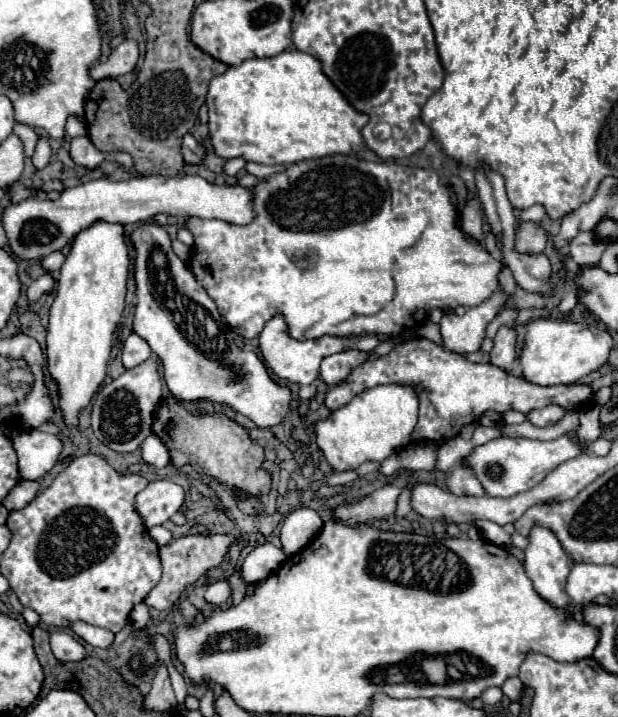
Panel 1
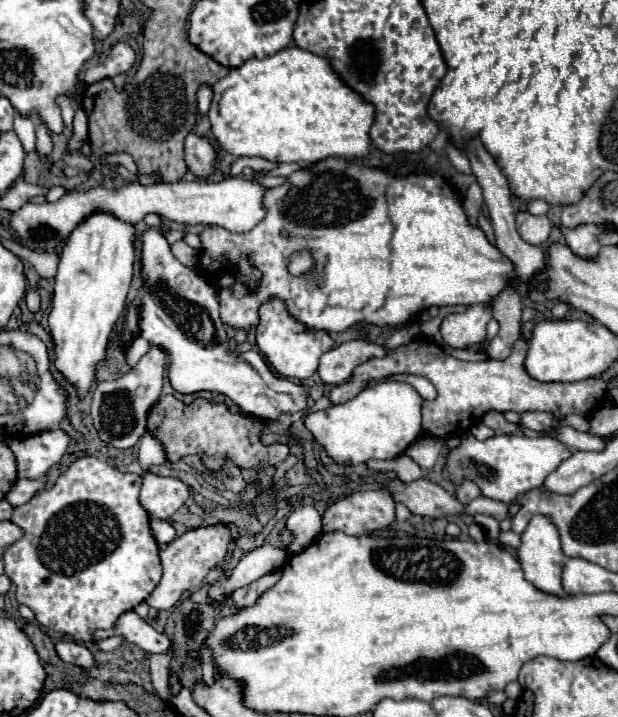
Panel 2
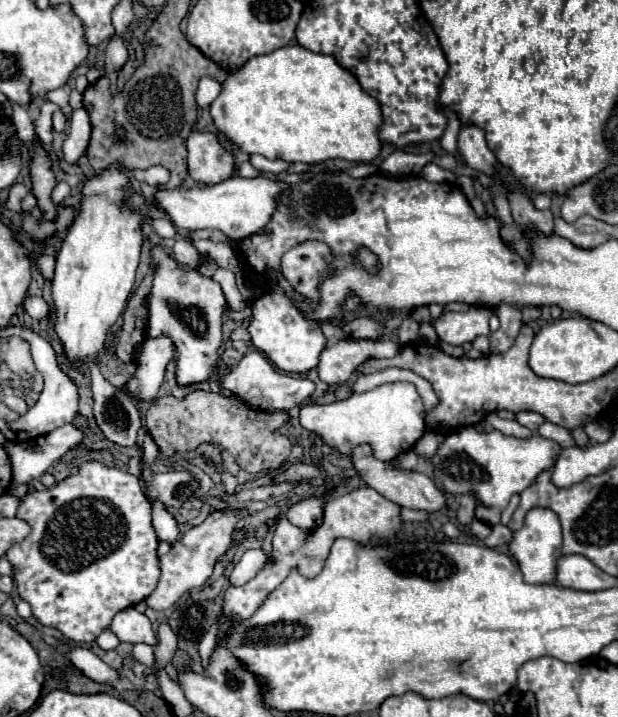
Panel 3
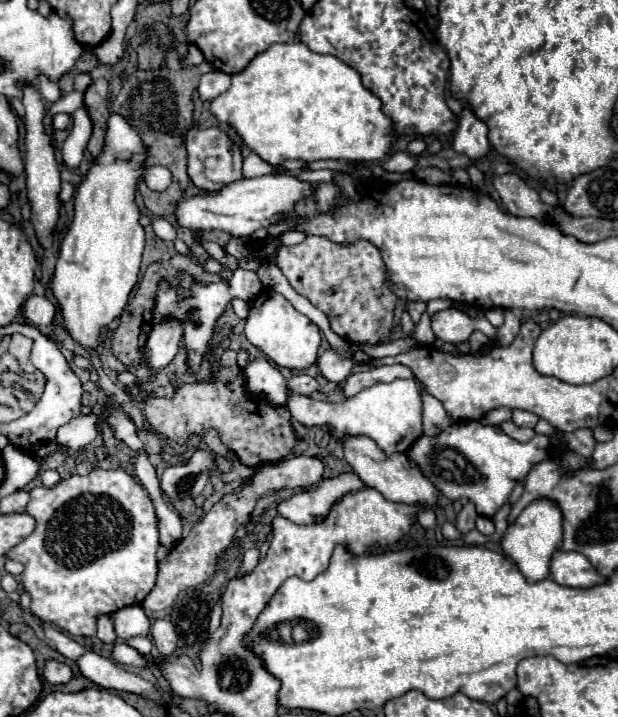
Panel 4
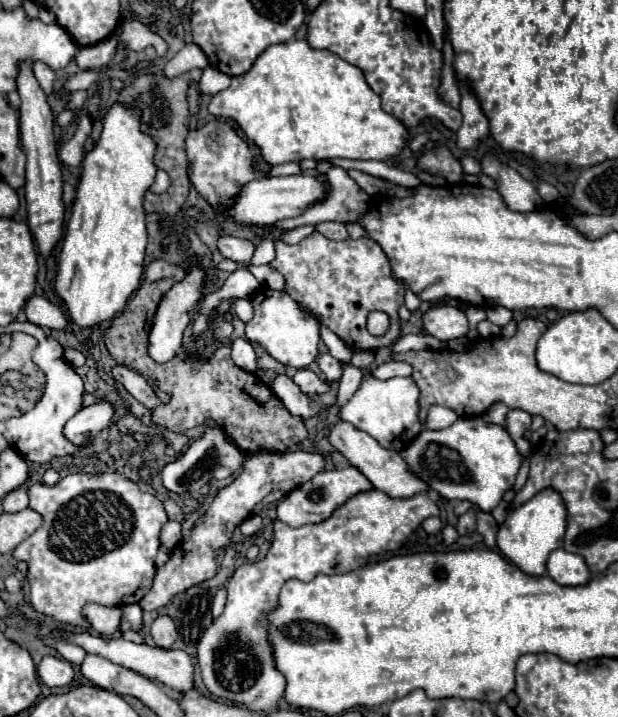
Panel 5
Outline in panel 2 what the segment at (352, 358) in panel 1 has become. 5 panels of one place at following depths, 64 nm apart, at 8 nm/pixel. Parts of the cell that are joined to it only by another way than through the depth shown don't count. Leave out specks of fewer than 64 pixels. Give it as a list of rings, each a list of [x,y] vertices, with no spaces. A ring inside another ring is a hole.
[[[350,340],[334,346],[320,358],[318,374],[324,384],[344,384],[350,376],[352,370],[370,360],[370,358],[384,358],[390,350],[384,344],[374,344],[368,340]]]

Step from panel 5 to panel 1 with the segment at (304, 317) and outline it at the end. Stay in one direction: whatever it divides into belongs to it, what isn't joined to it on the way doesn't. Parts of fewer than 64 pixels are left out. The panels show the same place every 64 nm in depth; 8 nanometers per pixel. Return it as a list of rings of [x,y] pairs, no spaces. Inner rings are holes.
[[[276,314],[272,316],[266,324],[264,324],[264,330],[260,332],[258,336],[258,342],[260,342],[260,350],[262,350],[262,356],[266,360],[266,364],[272,368],[272,372],[278,376],[278,378],[284,378],[288,382],[296,382],[296,384],[310,384],[312,380],[318,378],[318,368],[320,368],[320,360],[324,356],[330,356],[330,354],[336,354],[340,350],[346,350],[346,348],[360,348],[360,350],[374,350],[380,340],[376,336],[362,336],[358,338],[356,342],[350,342],[350,340],[344,340],[344,338],[336,338],[336,336],[320,336],[316,340],[296,340],[288,334],[288,324],[286,320]]]

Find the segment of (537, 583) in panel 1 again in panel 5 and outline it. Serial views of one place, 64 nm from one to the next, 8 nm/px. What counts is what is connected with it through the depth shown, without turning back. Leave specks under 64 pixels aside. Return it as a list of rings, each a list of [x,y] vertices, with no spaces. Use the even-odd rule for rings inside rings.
[[[544,488],[526,504],[508,510],[506,520],[498,526],[496,542],[500,552],[508,560],[512,560],[522,572],[542,576],[546,572],[548,554],[556,548],[562,548],[564,528],[566,528],[566,504],[554,488]]]

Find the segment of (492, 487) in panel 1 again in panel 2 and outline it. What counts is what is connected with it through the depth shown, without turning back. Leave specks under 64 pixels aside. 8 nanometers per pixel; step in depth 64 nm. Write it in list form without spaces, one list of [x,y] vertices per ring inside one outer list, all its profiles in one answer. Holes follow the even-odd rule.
[[[460,434],[460,444],[444,454],[444,472],[454,486],[470,480],[476,482],[484,498],[512,502],[518,494],[542,486],[544,478],[568,456],[570,450],[550,436],[528,438],[524,434],[496,434],[488,440],[478,440],[472,434]]]

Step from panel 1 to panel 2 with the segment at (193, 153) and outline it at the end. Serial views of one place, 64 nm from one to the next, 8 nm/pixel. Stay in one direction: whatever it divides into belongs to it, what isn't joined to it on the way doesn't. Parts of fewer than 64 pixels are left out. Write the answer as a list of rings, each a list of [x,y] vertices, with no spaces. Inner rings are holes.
[[[190,132],[186,136],[184,148],[186,148],[188,170],[196,178],[208,178],[208,176],[212,176],[216,172],[218,152],[216,152],[216,148],[210,144],[210,140],[206,136],[198,136],[198,134]]]

